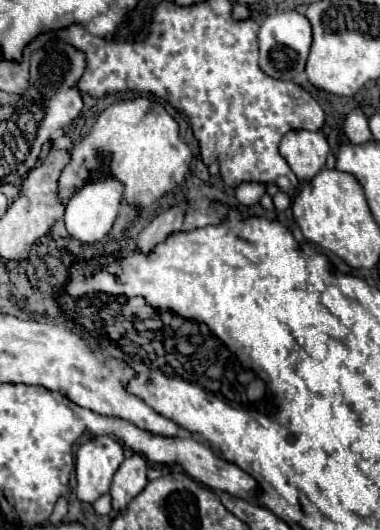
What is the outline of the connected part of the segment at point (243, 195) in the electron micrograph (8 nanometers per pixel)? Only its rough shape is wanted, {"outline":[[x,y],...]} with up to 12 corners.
{"outline":[[244,182],[236,188],[242,206],[254,206],[266,192],[264,184]]}

